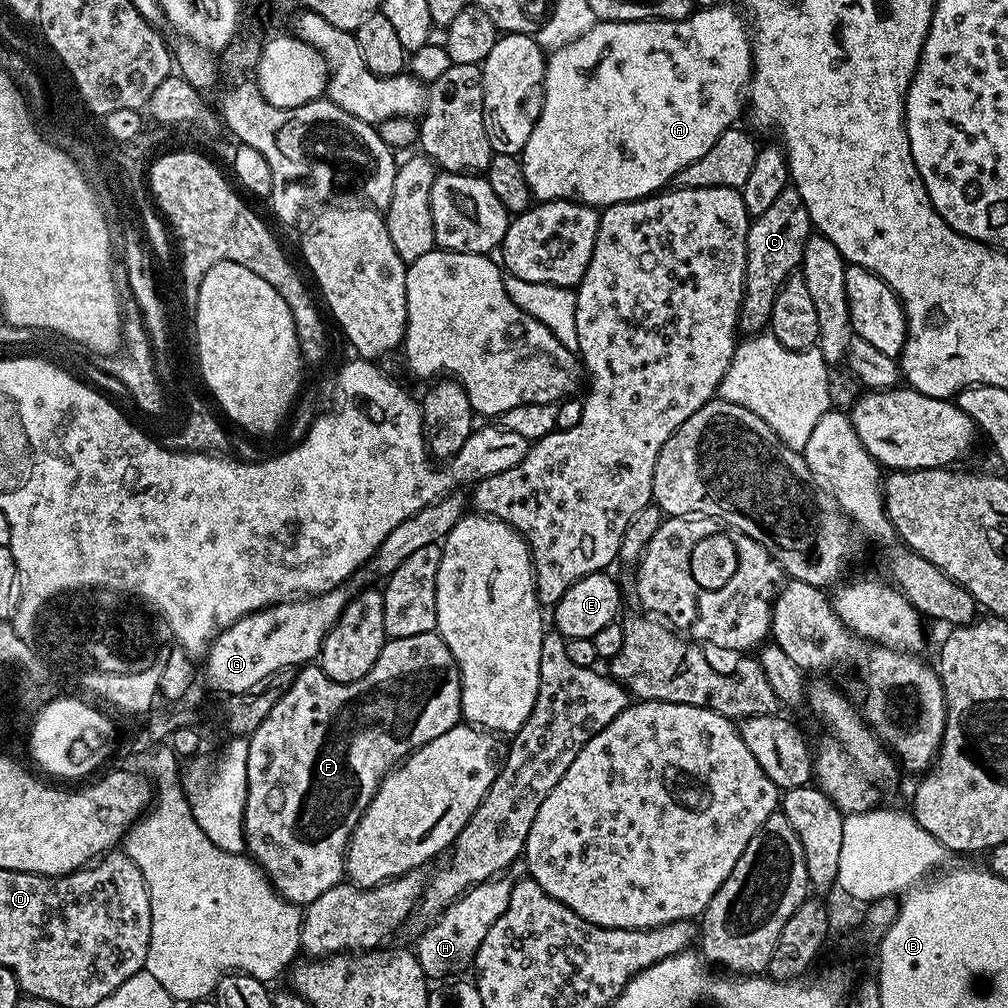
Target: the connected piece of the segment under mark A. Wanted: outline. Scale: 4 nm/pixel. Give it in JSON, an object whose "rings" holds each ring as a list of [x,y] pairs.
{"rings":[[[717,2],[713,8],[697,7],[683,20],[626,20],[621,18],[597,22],[590,30],[586,30],[586,34],[574,38],[574,42],[555,49],[547,57],[545,66],[544,105],[533,128],[533,133],[530,134],[522,151],[524,181],[528,184],[529,193],[540,202],[575,200],[597,210],[603,210],[610,204],[621,204],[627,200],[643,200],[644,197],[661,191],[681,170],[690,166],[690,162],[702,158],[702,154],[706,154],[706,150],[710,150],[710,146],[718,142],[722,133],[739,121],[736,119],[740,116],[740,107],[743,104],[745,107],[746,89],[752,79],[750,28],[745,17],[735,7],[733,8],[724,2]]]}

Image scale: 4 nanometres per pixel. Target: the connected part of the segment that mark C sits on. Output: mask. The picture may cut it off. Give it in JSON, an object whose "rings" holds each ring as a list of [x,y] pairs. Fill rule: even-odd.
{"rings":[[[794,186],[786,187],[774,203],[749,223],[746,238],[746,272],[744,274],[744,301],[740,307],[738,328],[744,334],[756,334],[769,323],[774,298],[785,280],[800,267],[800,259],[808,237],[813,235],[812,219],[802,202],[802,194]]]}

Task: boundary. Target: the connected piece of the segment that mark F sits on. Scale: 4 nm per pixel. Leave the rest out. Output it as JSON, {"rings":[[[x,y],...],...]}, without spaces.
{"rings":[[[439,632],[414,634],[414,638],[385,639],[382,654],[378,654],[378,662],[370,666],[370,674],[358,678],[358,682],[343,684],[334,682],[318,666],[304,666],[295,673],[292,685],[276,700],[276,705],[264,716],[264,721],[253,730],[252,736],[247,737],[248,757],[246,758],[246,778],[248,779],[248,793],[246,794],[246,810],[244,811],[244,842],[247,855],[251,856],[260,869],[263,870],[273,888],[292,904],[307,906],[318,898],[318,894],[326,894],[334,885],[341,883],[346,876],[346,853],[348,843],[378,786],[387,778],[389,772],[405,760],[411,752],[418,751],[426,742],[434,742],[446,730],[461,723],[460,699],[460,671],[454,662],[454,654],[446,646]]]}

